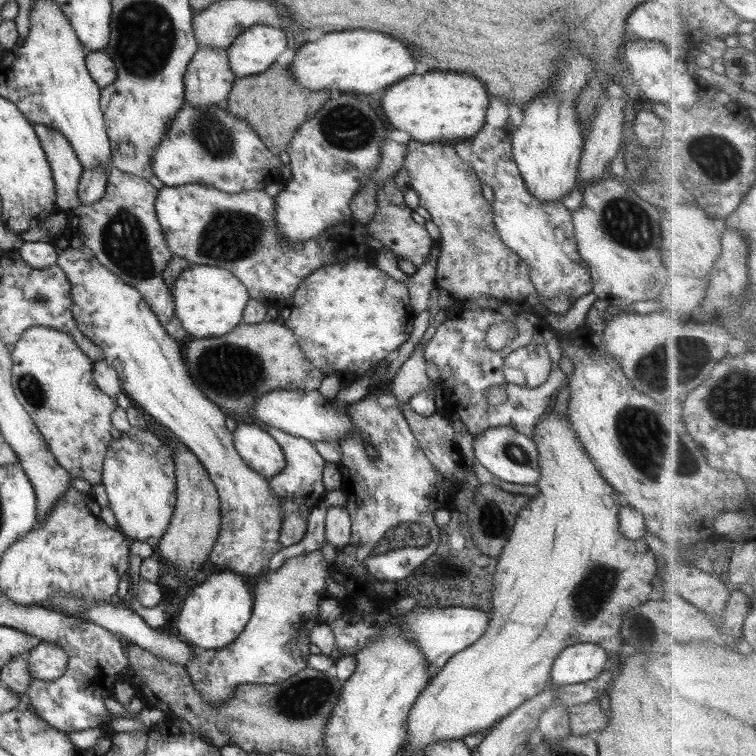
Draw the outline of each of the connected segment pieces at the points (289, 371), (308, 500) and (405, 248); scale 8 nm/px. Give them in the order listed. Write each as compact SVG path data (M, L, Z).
M279 319L240 324L220 338L192 340L188 344L185 361L198 388L221 410L228 410L228 414L249 414L254 402L272 390L316 390L325 377L306 358L294 332Z
M270 427L266 429L268 430L268 434L272 435L272 438L276 439L276 442L282 447L286 462L283 472L268 478L272 491L280 499L279 508L282 508L282 511L284 511L284 516L292 513L292 511L300 511L304 517L308 518L308 513L320 504L320 501L324 499L327 492L322 483L323 469L327 460L324 460L322 455L316 451L312 441L299 436L289 435L278 428Z
M394 176L386 179L377 191L377 210L373 220L366 224L369 237L380 240L397 258L409 260L416 268L423 266L429 258L436 240L420 224L412 219L413 211L405 204L403 191L398 188Z

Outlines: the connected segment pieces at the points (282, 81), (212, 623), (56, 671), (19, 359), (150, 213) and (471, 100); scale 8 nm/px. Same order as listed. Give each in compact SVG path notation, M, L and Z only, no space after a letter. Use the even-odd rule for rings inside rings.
M274 63L266 72L237 77L225 105L232 115L248 121L252 129L264 141L264 145L272 153L279 155L288 150L298 127L311 119L329 98L330 90L310 91L300 85L290 71L290 63Z
M208 570L205 580L192 587L182 601L182 610L175 619L175 633L195 649L226 648L240 636L251 618L254 602L251 591L252 586L242 575Z
M41 642L28 653L28 675L51 682L60 679L69 666L69 656L58 644Z
M49 327L30 328L22 334L12 350L12 386L20 404L31 416L46 444L60 466L72 478L83 478L91 485L99 484L103 474L103 462L112 442L111 414L116 410L117 399L102 392L93 381L94 361L90 360L76 341L67 333Z
M110 168L108 187L104 197L90 205L74 209L76 232L82 242L90 248L96 260L107 270L119 276L126 284L140 291L152 312L158 317L161 326L172 339L180 340L188 336L180 326L174 312L171 288L162 278L162 272L173 258L161 225L155 212L158 189L148 180Z
M426 72L412 74L402 82L390 86L386 96L380 96L382 112L398 131L404 131L410 140L421 143L456 144L468 140L486 124L488 92L480 80L460 72Z

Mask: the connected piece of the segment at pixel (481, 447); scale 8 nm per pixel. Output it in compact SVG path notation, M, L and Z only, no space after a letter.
M496 426L496 428L484 430L480 435L474 437L473 448L475 460L488 469L496 479L522 484L522 486L535 485L540 480L538 447L536 447L534 439L512 427Z

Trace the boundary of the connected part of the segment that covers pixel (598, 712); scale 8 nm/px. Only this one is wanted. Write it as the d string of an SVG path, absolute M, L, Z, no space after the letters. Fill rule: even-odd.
M598 699L585 704L570 706L568 713L572 736L584 736L590 732L605 730L610 720L608 712L602 710Z

